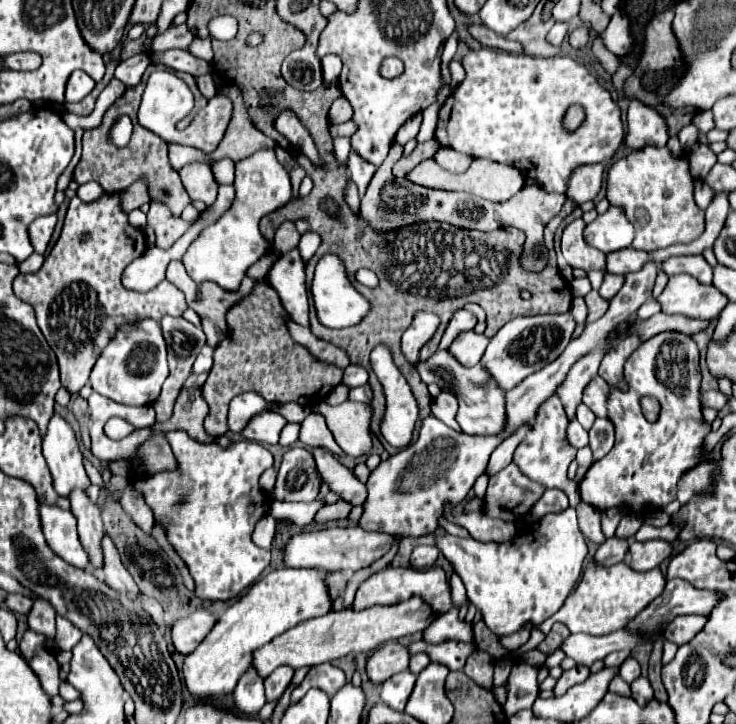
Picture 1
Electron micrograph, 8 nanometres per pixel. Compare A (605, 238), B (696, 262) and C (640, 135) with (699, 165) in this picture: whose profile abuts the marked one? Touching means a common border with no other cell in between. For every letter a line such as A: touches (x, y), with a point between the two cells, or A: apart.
A: apart
B: apart
C: apart

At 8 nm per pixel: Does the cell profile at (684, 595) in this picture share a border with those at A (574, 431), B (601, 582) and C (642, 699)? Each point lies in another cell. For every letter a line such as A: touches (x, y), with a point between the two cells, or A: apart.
A: apart
B: touches (649, 604)
C: apart

